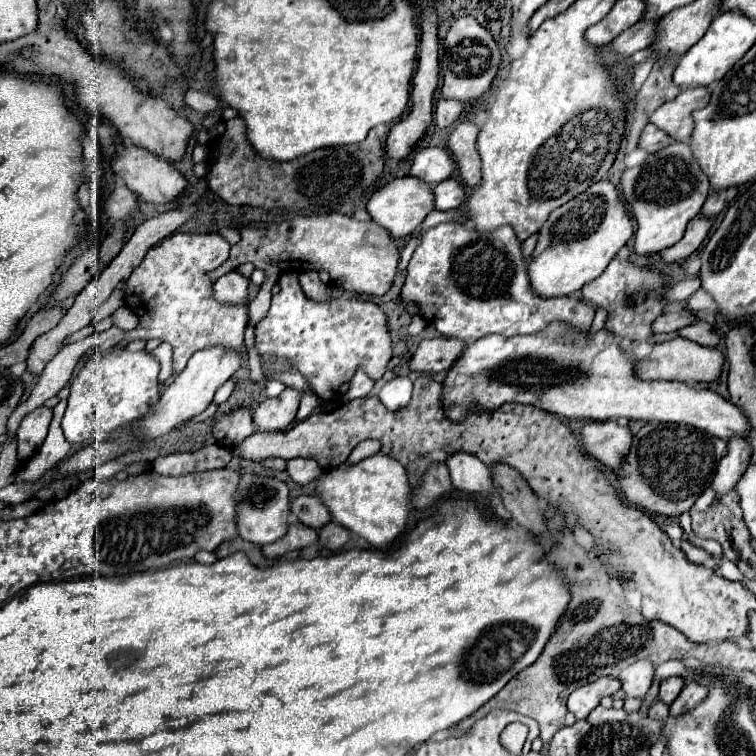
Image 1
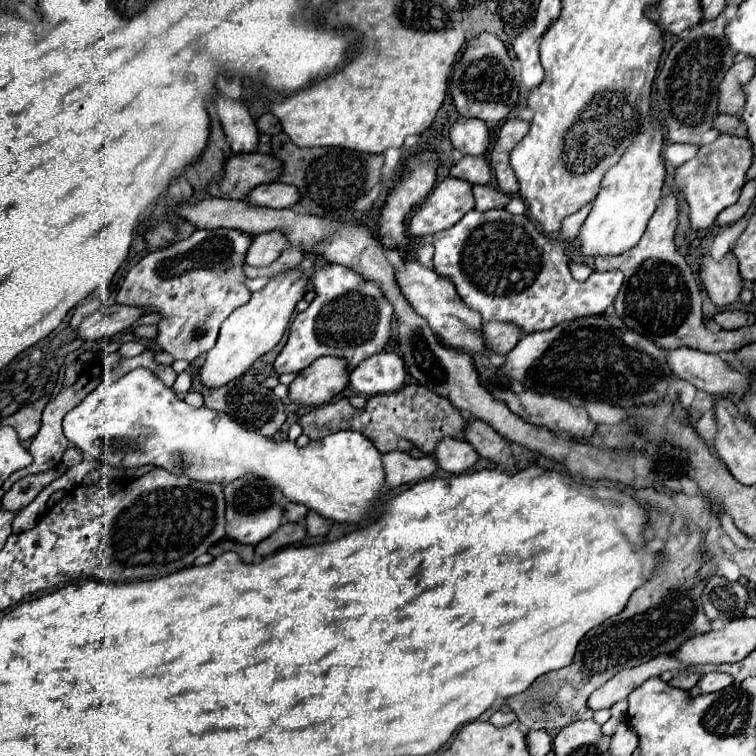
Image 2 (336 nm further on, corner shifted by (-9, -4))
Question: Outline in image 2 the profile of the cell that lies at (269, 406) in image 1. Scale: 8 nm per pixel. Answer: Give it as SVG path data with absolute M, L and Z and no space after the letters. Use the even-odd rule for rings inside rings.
M325 356L307 366L289 386L293 402L303 406L321 406L347 388L347 360Z

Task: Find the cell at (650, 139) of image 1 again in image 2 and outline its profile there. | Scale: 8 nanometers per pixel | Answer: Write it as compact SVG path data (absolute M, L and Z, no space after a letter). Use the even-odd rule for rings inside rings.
M719 114L715 120L715 128L725 132L725 134L733 134L733 136L747 136L747 128L743 128L743 122L739 120L739 116L725 116Z

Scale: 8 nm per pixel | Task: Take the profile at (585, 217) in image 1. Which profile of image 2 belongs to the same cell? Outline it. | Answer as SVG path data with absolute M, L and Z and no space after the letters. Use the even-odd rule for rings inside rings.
M655 118L649 126L641 128L627 152L619 158L615 166L609 168L601 182L601 190L593 202L593 210L589 212L585 224L579 232L579 252L587 256L617 256L629 248L633 248L643 236L649 218L657 208L657 200L661 198L665 164L661 158L663 148L663 130L661 122Z

